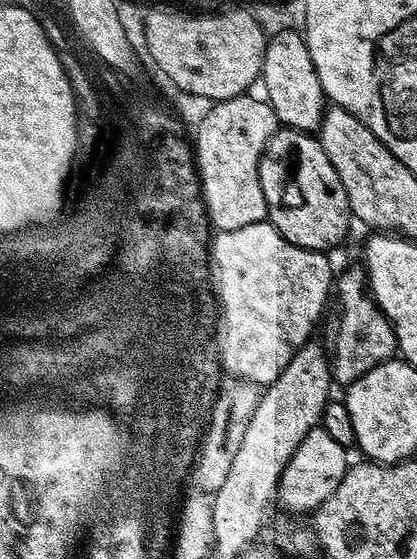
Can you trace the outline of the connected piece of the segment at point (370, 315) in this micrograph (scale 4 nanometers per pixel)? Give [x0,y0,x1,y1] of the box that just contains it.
[327,269,398,388]

